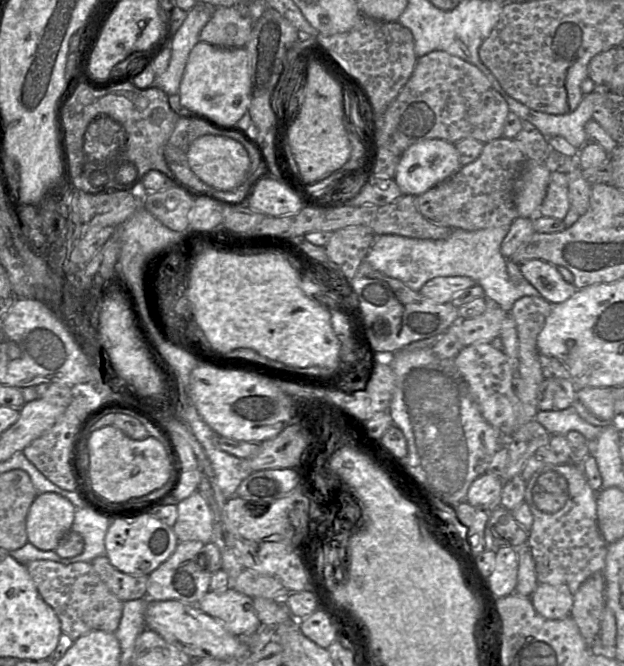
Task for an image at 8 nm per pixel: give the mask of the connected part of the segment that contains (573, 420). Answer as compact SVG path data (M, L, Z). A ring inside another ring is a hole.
M572 406L562 410L539 410L535 416L535 420L550 435L565 436L569 431L575 430L580 432L589 442L594 442L601 430L600 427L594 426L581 418Z

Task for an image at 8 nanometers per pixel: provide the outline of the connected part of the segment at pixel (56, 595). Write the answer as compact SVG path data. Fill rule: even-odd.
M50 560L26 563L42 599L54 610L60 620L62 633L75 641L95 630L114 633L122 616L123 602L103 583L90 562L62 564Z

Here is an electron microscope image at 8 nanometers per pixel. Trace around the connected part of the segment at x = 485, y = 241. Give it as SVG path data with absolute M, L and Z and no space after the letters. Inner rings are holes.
M508 225L492 227L487 229L466 231L454 229L451 235L442 240L409 238L396 234L376 235L365 260L377 271L398 279L414 291L420 291L423 285L435 277L467 276L480 285L485 292L489 302L498 305L509 313L513 304L523 296L541 296L539 291L526 279L520 282L513 282L508 275L506 258L500 251L501 243L509 231Z

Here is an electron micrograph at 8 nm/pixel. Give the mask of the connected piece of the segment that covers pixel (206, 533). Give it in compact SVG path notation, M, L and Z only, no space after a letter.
M198 491L179 502L177 510L178 517L172 529L178 542L201 541L204 544L211 542L212 512Z

